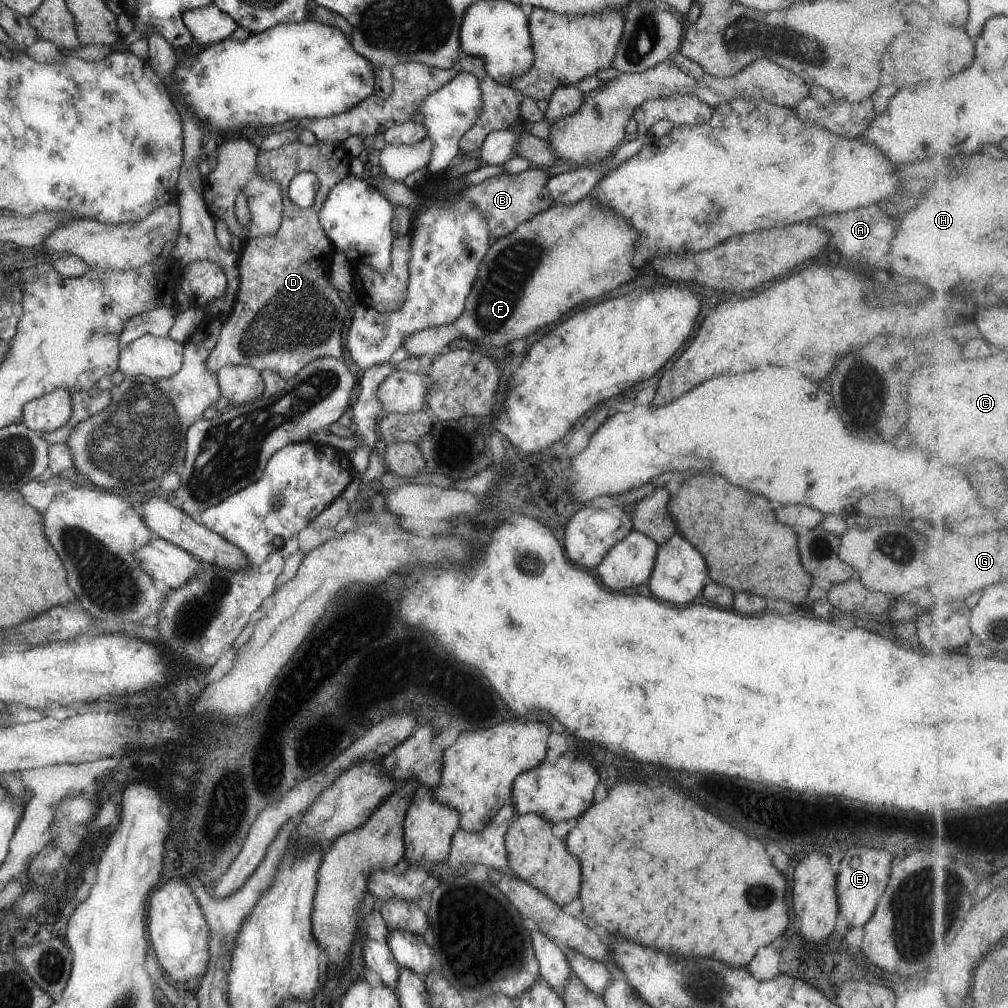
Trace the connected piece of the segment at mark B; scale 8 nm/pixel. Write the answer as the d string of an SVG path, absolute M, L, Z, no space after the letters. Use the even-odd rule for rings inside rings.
M533 168L533 170L523 170L519 174L500 173L469 187L465 196L471 204L475 204L477 209L481 210L481 216L485 216L490 243L509 235L520 223L530 220L551 206L553 200L548 196L547 180L549 177L543 170Z

